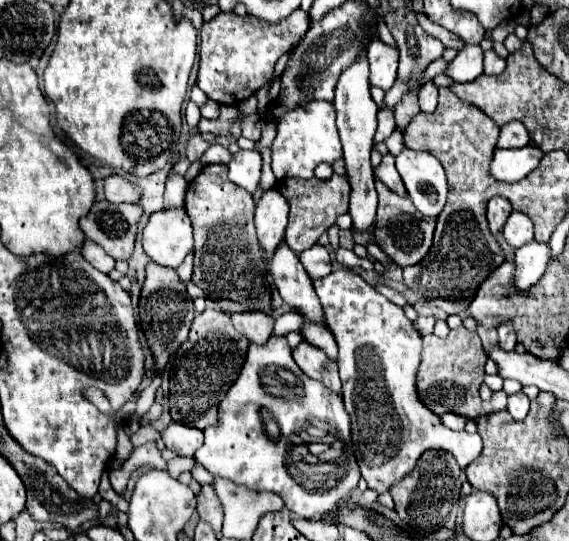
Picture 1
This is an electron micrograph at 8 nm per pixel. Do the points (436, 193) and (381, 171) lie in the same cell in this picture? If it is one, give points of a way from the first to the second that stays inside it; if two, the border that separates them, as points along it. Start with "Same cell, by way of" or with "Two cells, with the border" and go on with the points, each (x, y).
Two cells, with the border (395, 157), (394, 163), (396, 165), (397, 171), (400, 173), (401, 183), (404, 183), (407, 195)

